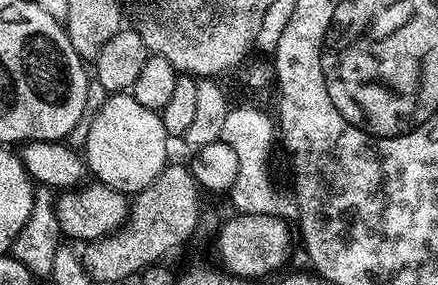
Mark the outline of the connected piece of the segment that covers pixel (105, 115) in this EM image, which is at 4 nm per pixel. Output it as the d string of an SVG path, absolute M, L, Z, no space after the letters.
M112 93L105 99L108 100L97 109L88 127L82 148L83 160L99 182L132 197L151 185L169 162L170 136L159 114L146 109L146 105L138 105L131 93Z

